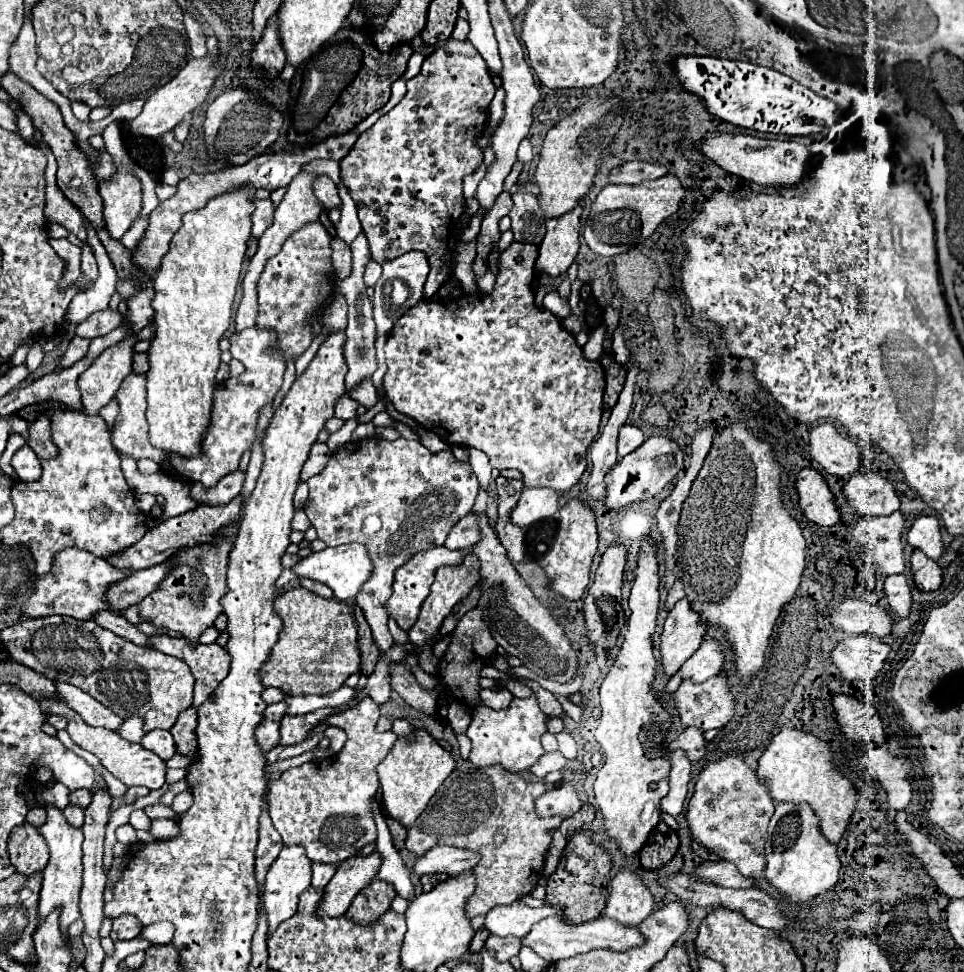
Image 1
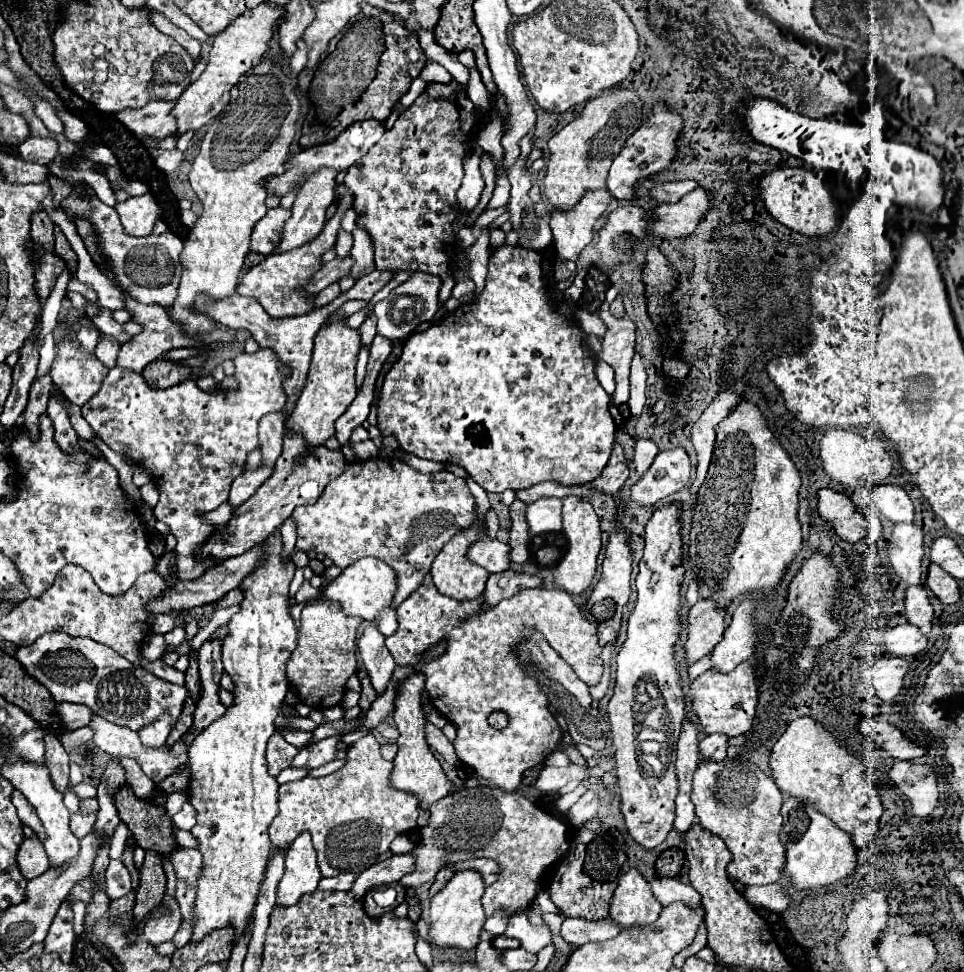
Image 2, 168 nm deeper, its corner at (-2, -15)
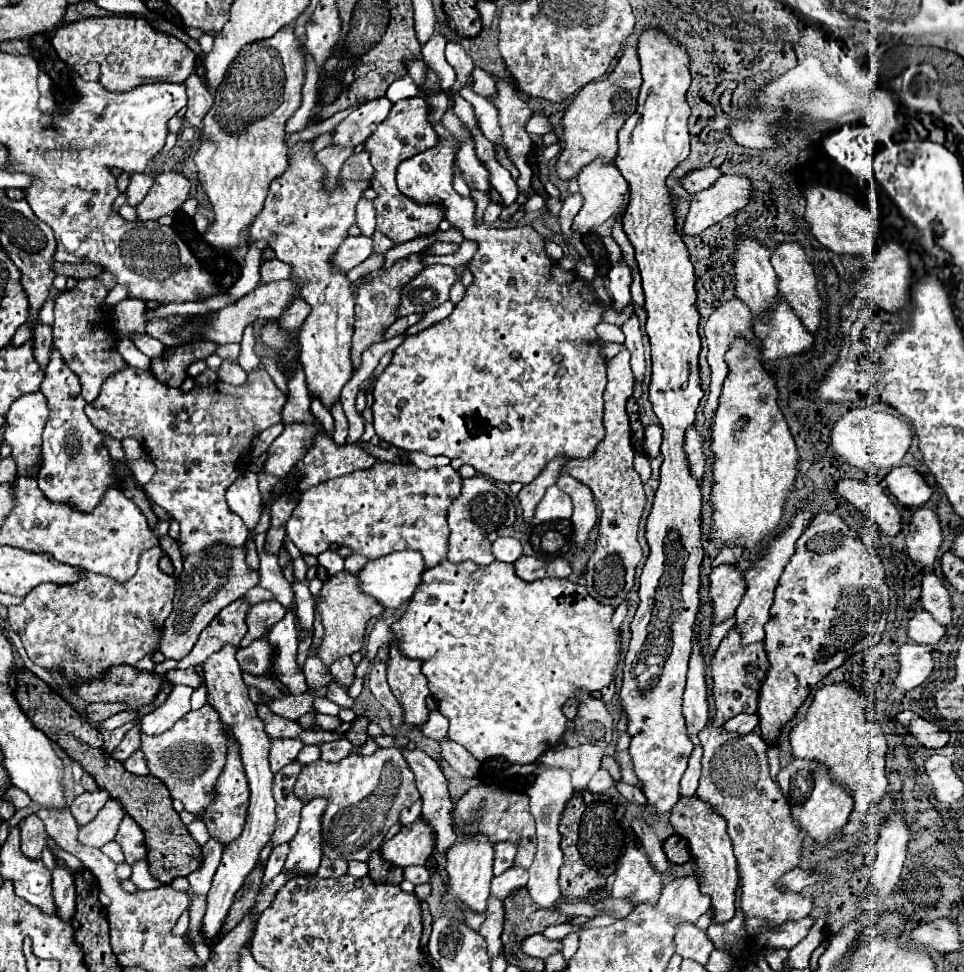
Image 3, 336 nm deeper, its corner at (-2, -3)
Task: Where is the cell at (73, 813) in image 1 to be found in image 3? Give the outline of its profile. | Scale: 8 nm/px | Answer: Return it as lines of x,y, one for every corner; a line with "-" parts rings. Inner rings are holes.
103,789
75,797
75,801
71,803
71,813
75,815
77,825
81,827
81,825
87,825
89,821
93,821
95,815
99,813
99,809
103,809
103,805
107,803
107,799
109,799
109,793

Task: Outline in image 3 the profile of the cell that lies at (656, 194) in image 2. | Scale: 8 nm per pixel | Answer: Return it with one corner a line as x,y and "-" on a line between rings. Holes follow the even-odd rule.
715,167
697,169
697,171
691,171
689,175
683,177
683,185
685,185
685,189
687,189
689,193
695,193
695,191
709,189
719,177
721,177
721,171
715,169

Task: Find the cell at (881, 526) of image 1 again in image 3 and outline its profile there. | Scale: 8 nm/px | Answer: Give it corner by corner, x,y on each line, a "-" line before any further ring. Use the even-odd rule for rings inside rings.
927,507
917,509
911,517
911,527
905,543
911,559
921,561
923,565
933,565
943,543
943,531
937,513

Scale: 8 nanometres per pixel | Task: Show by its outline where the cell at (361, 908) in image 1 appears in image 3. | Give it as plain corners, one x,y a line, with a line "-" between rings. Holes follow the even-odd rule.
373,851
369,863
369,877
381,883
395,883
399,885
403,881
403,869
391,865
381,857
381,851

